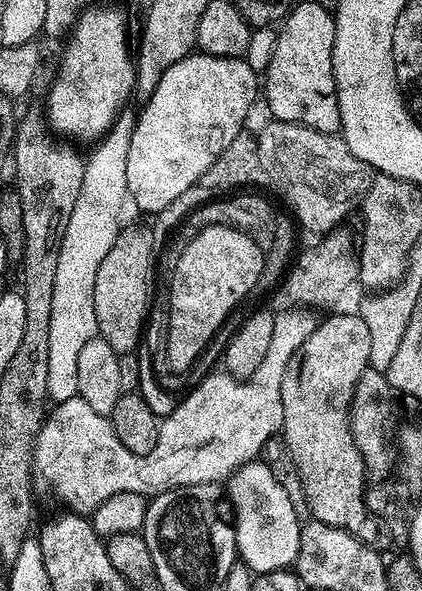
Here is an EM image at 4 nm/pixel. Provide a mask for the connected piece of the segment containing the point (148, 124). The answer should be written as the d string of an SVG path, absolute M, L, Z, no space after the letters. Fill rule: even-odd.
M195 51L189 57L180 59L180 63L172 63L172 67L168 67L168 71L164 71L164 75L160 79L160 83L156 83L156 91L152 91L152 95L145 98L146 105L141 110L137 110L136 116L138 122L132 131L132 143L128 147L128 187L126 188L129 200L134 201L134 205L138 209L143 209L146 213L162 213L169 207L173 201L178 201L193 185L197 186L201 182L204 171L208 171L208 167L212 167L212 163L216 163L216 159L224 151L224 147L228 147L228 143L232 143L232 139L236 139L238 133L243 132L246 116L250 113L250 108L254 105L254 100L260 97L260 77L254 74L254 69L249 65L249 60L239 59L237 57L213 57L201 51Z

